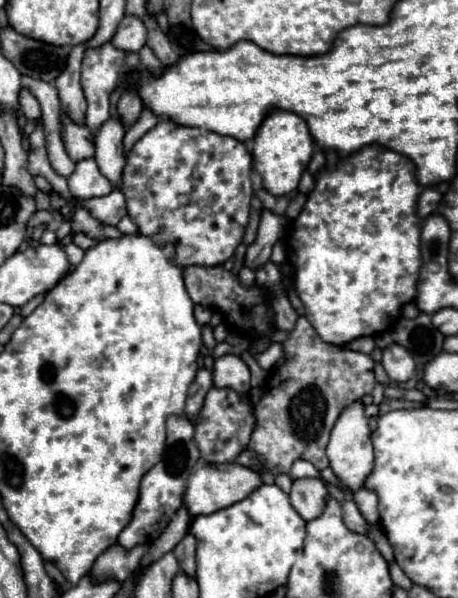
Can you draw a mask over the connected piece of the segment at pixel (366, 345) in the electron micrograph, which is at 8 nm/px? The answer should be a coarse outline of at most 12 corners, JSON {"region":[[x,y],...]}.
{"region":[[361,337],[349,343],[353,351],[371,353],[373,337]]}

